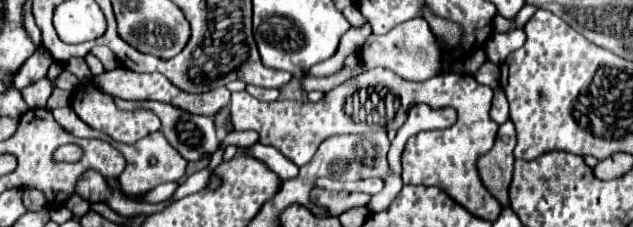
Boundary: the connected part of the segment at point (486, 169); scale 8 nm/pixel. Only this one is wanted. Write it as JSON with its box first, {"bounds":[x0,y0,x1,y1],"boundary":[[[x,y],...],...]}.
{"bounds":[477,120,517,204],"boundary":[[[511,120],[499,126],[493,148],[477,160],[477,172],[485,188],[503,204],[509,204],[509,182],[513,176],[513,150],[517,144],[515,126]]]}

